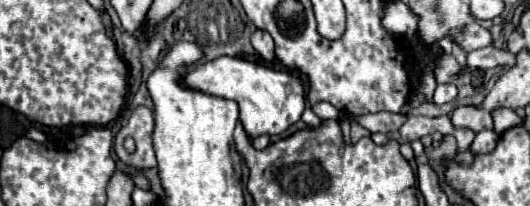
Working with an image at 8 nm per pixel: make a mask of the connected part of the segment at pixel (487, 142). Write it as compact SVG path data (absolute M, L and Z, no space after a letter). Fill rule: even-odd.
M480 130L472 142L472 154L484 154L486 150L494 148L494 142L498 140L498 134L492 130Z

